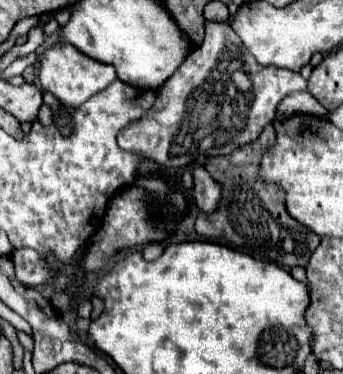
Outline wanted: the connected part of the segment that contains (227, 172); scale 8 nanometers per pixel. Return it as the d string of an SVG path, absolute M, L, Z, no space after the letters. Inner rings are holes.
M268 125L254 143L238 147L226 157L212 157L206 161L206 171L222 185L222 199L212 213L198 213L196 233L210 239L224 239L242 253L252 255L260 261L270 261L282 267L306 267L320 237L290 217L284 205L284 191L276 183L266 183L260 179L260 161L266 149L274 145L276 131Z

